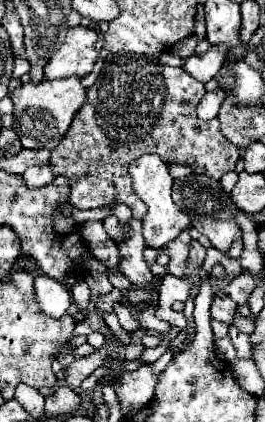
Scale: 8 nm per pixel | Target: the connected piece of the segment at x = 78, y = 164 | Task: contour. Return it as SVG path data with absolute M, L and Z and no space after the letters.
M122 57L104 63L96 83L86 93L86 105L76 113L64 139L52 149L52 171L70 179L70 203L78 209L94 209L108 203L124 203L132 209L136 219L146 215L146 205L136 197L128 167L142 155L156 153L164 163L180 163L192 169L200 167L200 173L220 179L224 173L234 171L238 161L238 147L232 145L222 133L216 119L204 121L196 115L196 105L204 97L204 83L190 77L182 67L162 65L156 57Z

